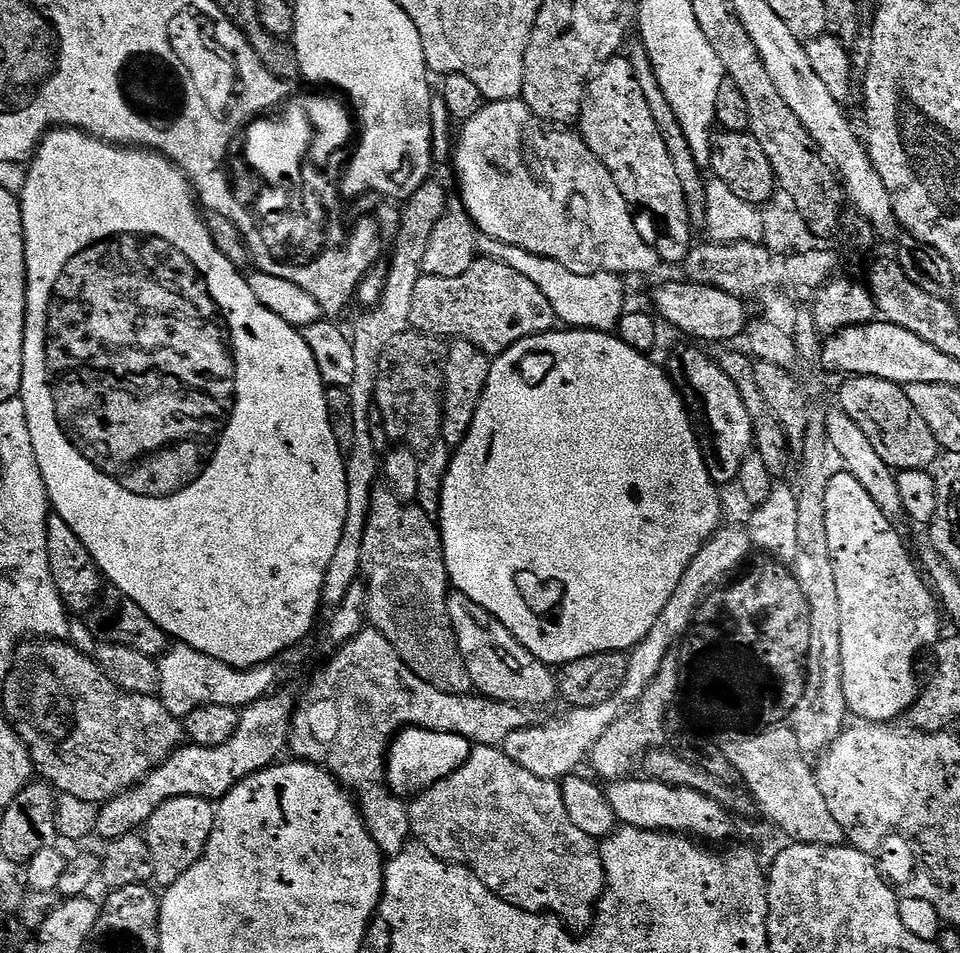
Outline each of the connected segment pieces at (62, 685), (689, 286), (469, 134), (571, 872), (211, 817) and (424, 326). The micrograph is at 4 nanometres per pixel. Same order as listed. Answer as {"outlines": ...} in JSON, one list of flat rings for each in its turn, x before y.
{"outlines":[[[41,639,37,644,40,645,30,649,25,656,23,653,9,672,8,681,2,686,2,710,28,747,35,775,51,784,57,793,103,805,105,800,112,800,135,784,141,784,185,743,181,717,170,714,155,695,140,695,120,689,107,678,95,659,84,653,87,651,71,642]],[[687,280,679,281,664,284,655,292,655,313,660,318,662,316,668,323,696,340,736,340,745,335,750,314,746,310,747,303,741,297]],[[523,99,515,100,493,100,485,103,474,118,463,121,460,137,456,140,456,180,460,183,460,200,463,211,472,219,472,223,487,239,497,240,510,246,518,246,527,252,533,252,536,256,544,256,547,260,558,262,566,266,574,274,589,276,595,272,613,272,615,276,629,278,628,276,644,276,647,272,652,272,661,267,661,262,652,257,648,248,644,248,641,236,635,236,630,232,633,228,631,218,632,207,627,204,622,190,614,182,610,170,588,149,583,136,572,130,565,130,560,126,553,126,543,120,538,119,526,105]],[[482,744,473,747,470,758,454,774,419,793,407,810,411,839,417,840,423,851,448,864,468,868,502,902,523,912,556,916,572,930,592,927,596,905,606,887,600,850,593,837,582,834,570,822,557,781,538,778,510,762,499,747]],[[179,796,158,806,146,825,155,883,167,886,182,878,182,874,186,874,186,870,190,870,190,866,200,860,215,825,216,808,211,800,203,800,197,796]],[[477,258,466,274,458,274,454,278,420,275,414,286,414,302,410,306,410,325,415,331,433,338,450,336,468,340,487,354,499,354,519,340,542,336,553,331,557,324,556,311,550,306,546,294,542,294,542,290,530,282,530,278,518,274,518,270,510,270,510,266,502,262,487,258]]]}

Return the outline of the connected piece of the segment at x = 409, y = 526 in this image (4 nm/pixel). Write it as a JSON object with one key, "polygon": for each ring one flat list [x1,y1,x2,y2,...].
{"polygon":[[383,490,373,491,372,505,368,511,366,518,366,530,362,534,362,558,360,559,360,576,362,577,362,588,366,593,364,601,364,611,366,620,371,627,378,630,378,634,382,634,382,638,386,638,386,642,390,642,390,646,394,646,394,650,398,654,398,658,402,658,402,662,414,674,418,674,418,678,422,678,422,682,430,682,430,686,434,686,443,692,453,692,456,696,463,696,473,691,470,676,466,674,466,668,460,658,460,652,456,649,456,638,452,634,452,623,448,617,448,593,450,591,450,581,448,571,446,570,446,562,444,561,444,551,440,542,440,530,437,521,433,519,429,513,422,511,415,503,404,503,393,494,392,491]]}

